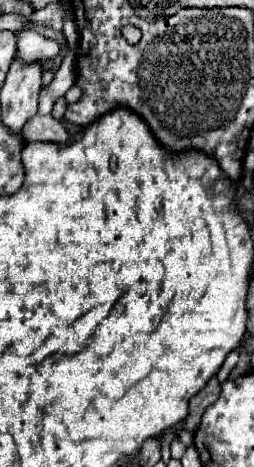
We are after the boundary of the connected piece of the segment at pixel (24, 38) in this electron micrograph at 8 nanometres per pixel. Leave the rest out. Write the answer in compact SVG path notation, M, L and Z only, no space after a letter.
M17 30L17 56L25 62L53 60L59 54L59 44L37 34L35 30Z

